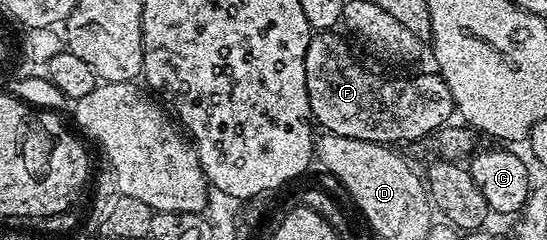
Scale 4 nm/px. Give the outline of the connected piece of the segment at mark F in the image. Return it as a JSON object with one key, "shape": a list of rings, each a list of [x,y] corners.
{"shape":[[[336,31],[317,32],[306,53],[306,91],[313,118],[321,130],[363,141],[380,135],[376,133],[431,135],[451,118],[448,116],[453,116],[450,87],[439,72],[384,78],[359,65],[338,34]]]}

